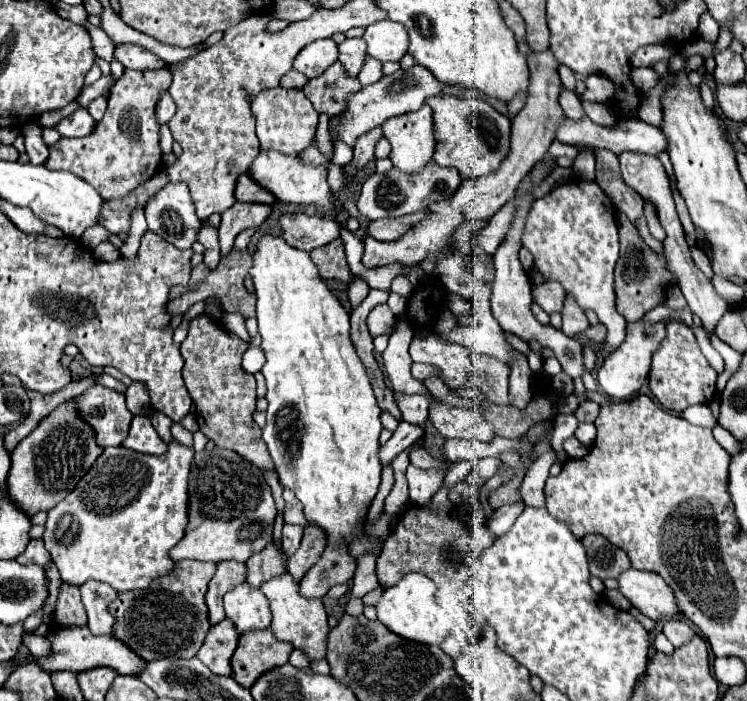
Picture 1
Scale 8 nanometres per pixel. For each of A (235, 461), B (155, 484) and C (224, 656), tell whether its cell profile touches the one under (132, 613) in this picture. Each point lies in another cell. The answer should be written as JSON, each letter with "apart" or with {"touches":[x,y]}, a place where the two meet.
{"A":{"touches":[197,560]},"B":{"touches":[150,582]},"C":{"touches":[203,641]}}

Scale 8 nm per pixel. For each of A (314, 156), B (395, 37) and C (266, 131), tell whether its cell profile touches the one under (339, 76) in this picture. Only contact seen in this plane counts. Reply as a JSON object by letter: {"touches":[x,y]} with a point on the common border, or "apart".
{"A":"apart","B":"apart","C":{"touches":[309,101]}}

